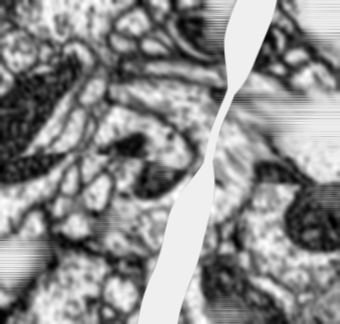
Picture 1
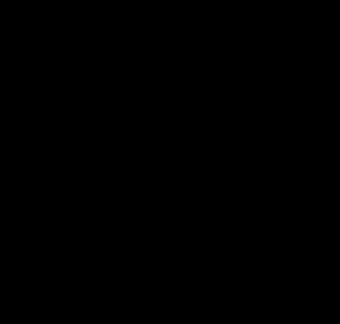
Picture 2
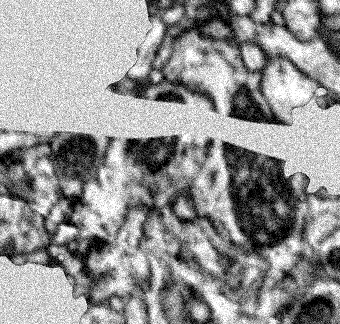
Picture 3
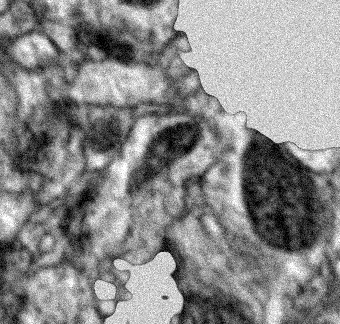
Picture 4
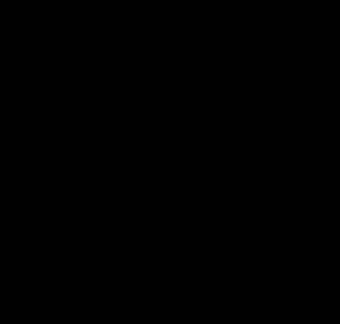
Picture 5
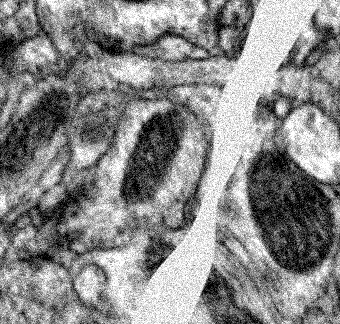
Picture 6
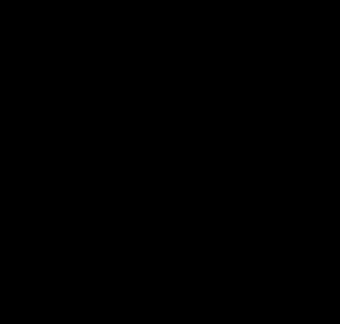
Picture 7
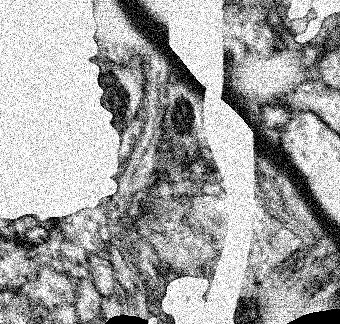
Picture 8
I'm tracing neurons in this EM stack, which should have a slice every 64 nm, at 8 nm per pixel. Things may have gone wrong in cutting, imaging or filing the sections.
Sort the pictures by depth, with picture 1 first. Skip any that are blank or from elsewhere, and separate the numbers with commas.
1, 6, 4, 3, 8

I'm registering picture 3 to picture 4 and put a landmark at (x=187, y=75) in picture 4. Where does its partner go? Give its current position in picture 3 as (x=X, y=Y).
(x=160, y=44)

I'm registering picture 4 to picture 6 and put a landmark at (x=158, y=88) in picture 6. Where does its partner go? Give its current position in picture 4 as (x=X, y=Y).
(x=171, y=102)

